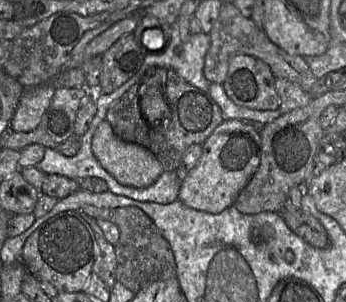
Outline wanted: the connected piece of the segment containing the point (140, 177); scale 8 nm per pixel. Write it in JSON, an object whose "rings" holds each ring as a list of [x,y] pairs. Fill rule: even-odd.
{"rings":[[[105,119],[98,124],[93,134],[91,150],[100,165],[125,186],[149,187],[163,172],[161,164],[151,151],[140,145],[120,140],[115,136],[110,124]]]}

